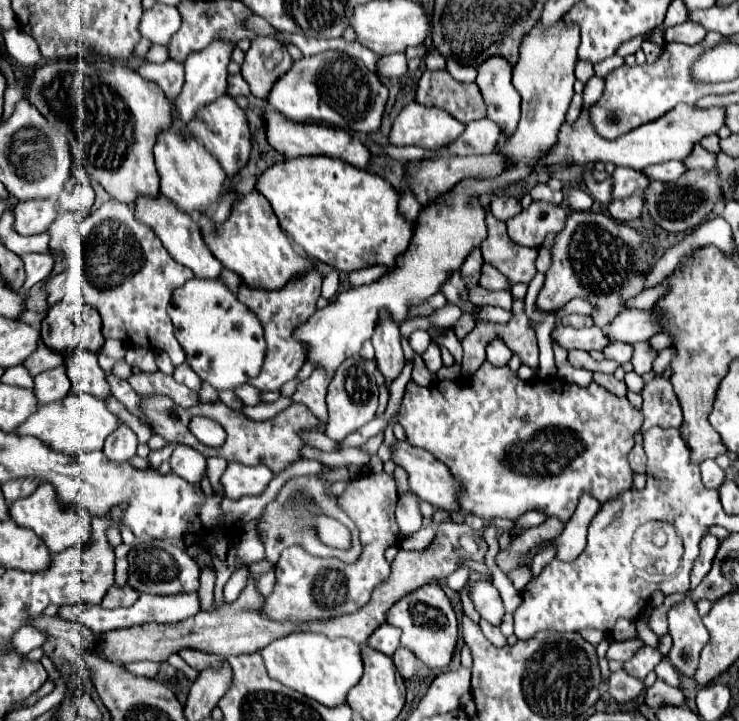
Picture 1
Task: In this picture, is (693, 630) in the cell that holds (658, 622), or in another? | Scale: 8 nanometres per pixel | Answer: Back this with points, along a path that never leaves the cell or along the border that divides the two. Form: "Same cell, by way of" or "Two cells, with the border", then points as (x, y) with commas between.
Two cells, with the border (668, 633), (667, 612), (676, 603), (682, 602), (687, 594)

